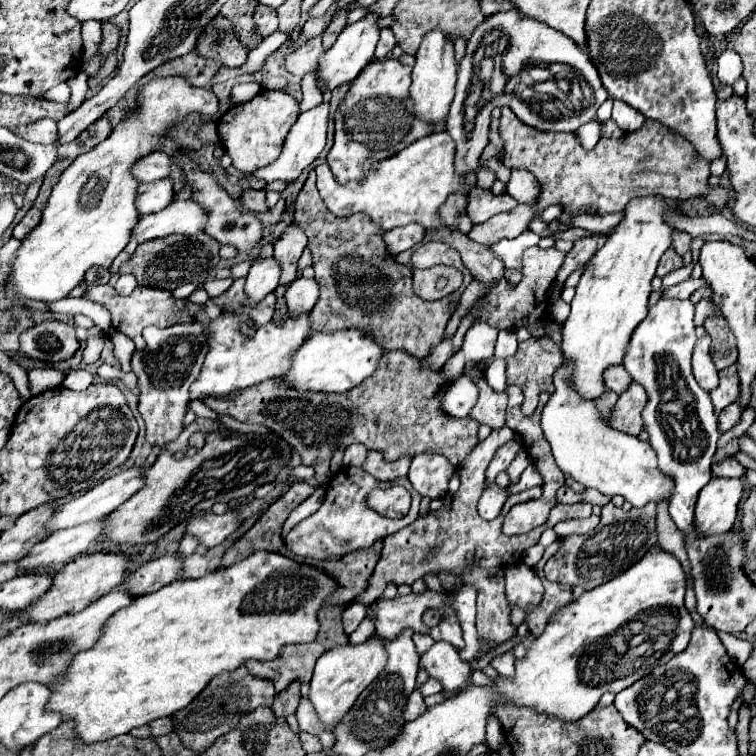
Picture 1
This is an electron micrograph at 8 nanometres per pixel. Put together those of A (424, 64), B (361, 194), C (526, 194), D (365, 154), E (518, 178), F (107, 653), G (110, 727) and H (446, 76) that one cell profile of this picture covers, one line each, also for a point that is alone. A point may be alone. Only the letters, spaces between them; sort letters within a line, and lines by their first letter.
A H
B
C E
D
F G

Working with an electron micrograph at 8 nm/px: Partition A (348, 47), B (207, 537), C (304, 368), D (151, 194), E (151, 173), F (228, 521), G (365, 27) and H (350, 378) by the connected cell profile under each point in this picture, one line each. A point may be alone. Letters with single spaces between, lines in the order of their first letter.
A G
B F
C H
D
E

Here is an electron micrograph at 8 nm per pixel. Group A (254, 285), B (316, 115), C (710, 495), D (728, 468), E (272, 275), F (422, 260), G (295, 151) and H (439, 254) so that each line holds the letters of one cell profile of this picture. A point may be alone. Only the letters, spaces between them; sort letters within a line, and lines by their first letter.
A E
B G
C
D
F H

